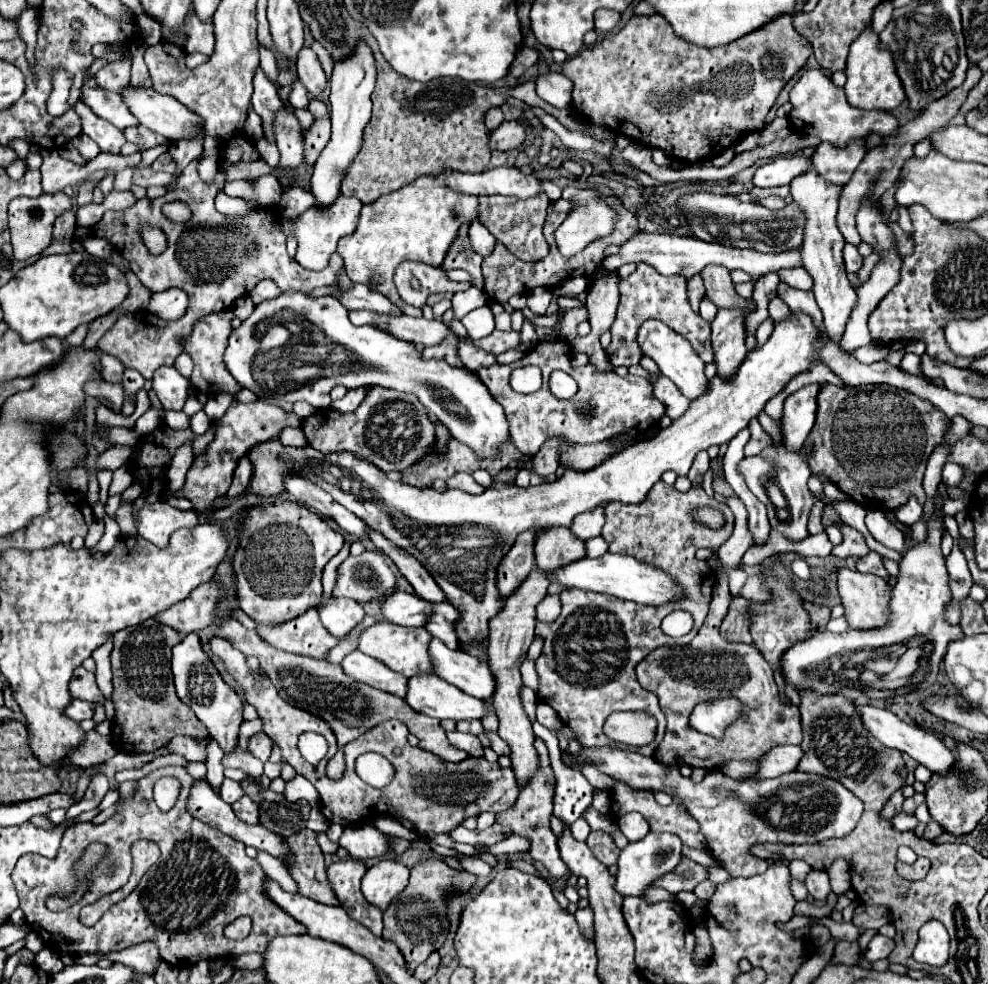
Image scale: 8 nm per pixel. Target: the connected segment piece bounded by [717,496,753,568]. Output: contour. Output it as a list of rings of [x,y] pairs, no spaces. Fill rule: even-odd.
[[[737,496],[727,498],[725,502],[735,514],[735,530],[733,530],[733,536],[717,550],[717,556],[719,556],[723,566],[735,568],[735,566],[739,566],[747,548],[753,546],[753,542],[751,542],[751,534],[747,530],[747,508],[745,508],[745,504]]]

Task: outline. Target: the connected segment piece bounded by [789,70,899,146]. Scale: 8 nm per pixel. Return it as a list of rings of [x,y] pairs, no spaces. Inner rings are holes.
[[[807,70],[801,80],[795,84],[795,88],[789,94],[793,110],[789,114],[791,126],[799,134],[811,134],[819,136],[825,142],[831,142],[835,146],[845,146],[853,138],[863,138],[867,134],[881,134],[881,136],[891,136],[899,132],[899,122],[895,116],[889,112],[881,110],[859,110],[853,108],[847,98],[843,88],[835,86],[829,76],[825,76],[823,70]]]

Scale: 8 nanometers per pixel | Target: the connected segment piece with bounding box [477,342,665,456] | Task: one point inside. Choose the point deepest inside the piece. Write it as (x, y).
(605, 405)

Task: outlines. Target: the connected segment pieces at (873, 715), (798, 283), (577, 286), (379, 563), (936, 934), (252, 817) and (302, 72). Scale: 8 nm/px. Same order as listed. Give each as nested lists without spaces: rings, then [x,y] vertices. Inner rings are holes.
[[[857,706],[857,710],[859,710],[859,714],[863,714],[863,724],[867,726],[867,730],[871,730],[871,734],[875,734],[875,738],[879,738],[879,742],[883,742],[887,748],[895,748],[899,752],[909,754],[913,760],[917,760],[927,770],[931,770],[933,774],[939,774],[939,776],[947,776],[955,768],[957,760],[955,760],[953,752],[941,742],[939,736],[935,736],[919,726],[909,726],[901,718],[897,718],[893,712],[883,710],[883,708]]]
[[[795,266],[795,268],[783,268],[777,272],[781,282],[799,288],[799,290],[811,290],[811,276],[807,274],[807,270],[803,270],[803,266]]]
[[[571,278],[571,280],[565,280],[563,284],[559,284],[553,292],[557,292],[557,294],[561,294],[561,296],[567,296],[567,294],[581,294],[581,292],[585,292],[587,288],[589,288],[589,278]]]
[[[349,556],[337,568],[337,584],[333,596],[351,598],[355,602],[383,602],[397,588],[395,572],[385,562],[385,556]]]
[[[931,920],[919,930],[915,960],[929,966],[943,966],[947,958],[949,958],[949,934],[941,922]]]
[[[243,796],[239,802],[235,802],[233,812],[239,820],[243,820],[247,824],[257,824],[259,822],[259,806],[249,796]]]
[[[303,48],[299,52],[299,62],[297,62],[297,72],[299,72],[299,80],[303,82],[303,86],[307,88],[307,92],[311,96],[317,96],[323,92],[327,78],[325,72],[321,68],[321,62],[317,58],[317,54],[311,48]]]

